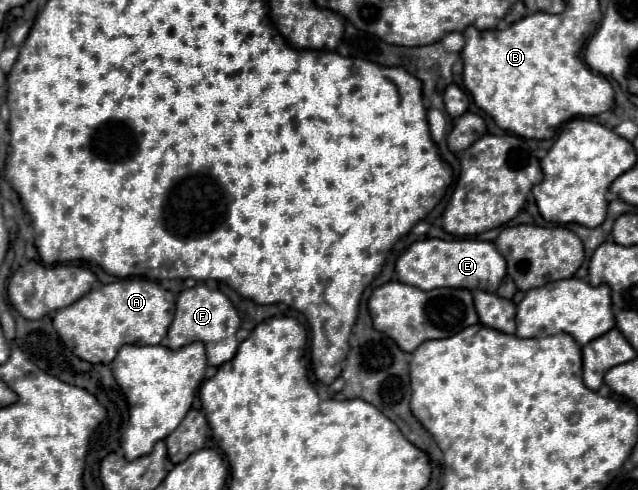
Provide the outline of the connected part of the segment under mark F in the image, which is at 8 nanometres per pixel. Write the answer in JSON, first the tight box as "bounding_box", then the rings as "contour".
{"bounding_box":[166,284,240,366],"contour":[[[202,284],[182,290],[176,302],[176,314],[174,322],[168,328],[168,340],[166,346],[172,350],[182,348],[184,344],[192,342],[204,342],[206,354],[208,354],[208,364],[210,366],[222,366],[224,362],[232,360],[232,356],[238,350],[238,340],[236,332],[240,328],[240,318],[232,306],[232,302],[218,292],[218,289],[206,288]]]}

